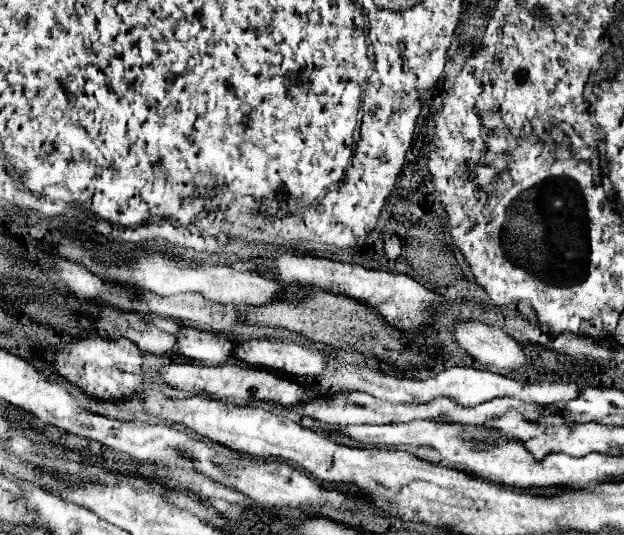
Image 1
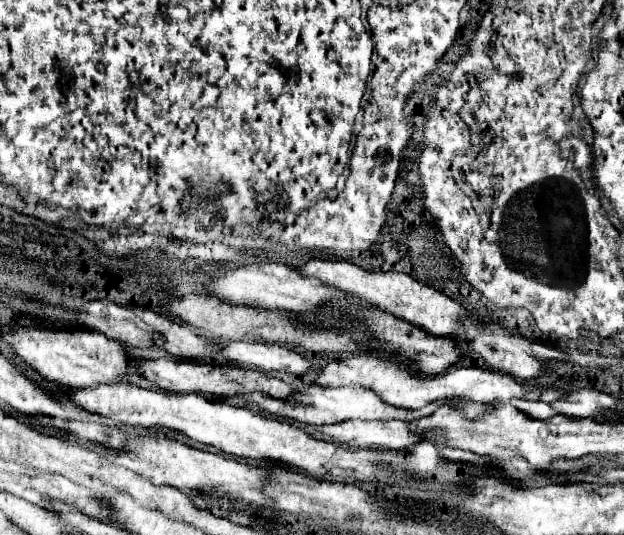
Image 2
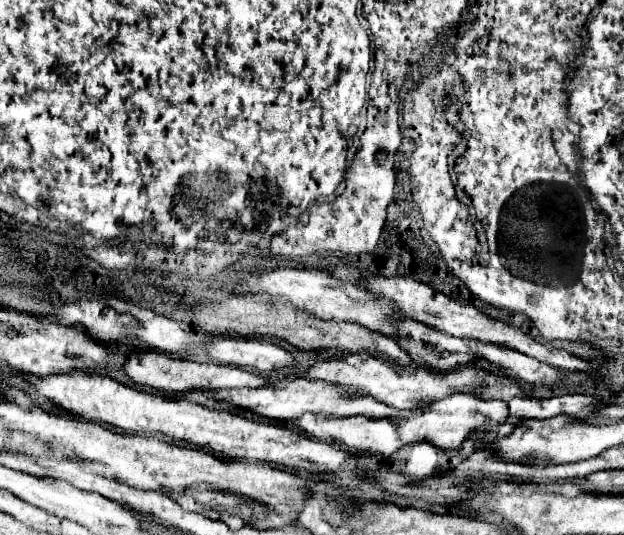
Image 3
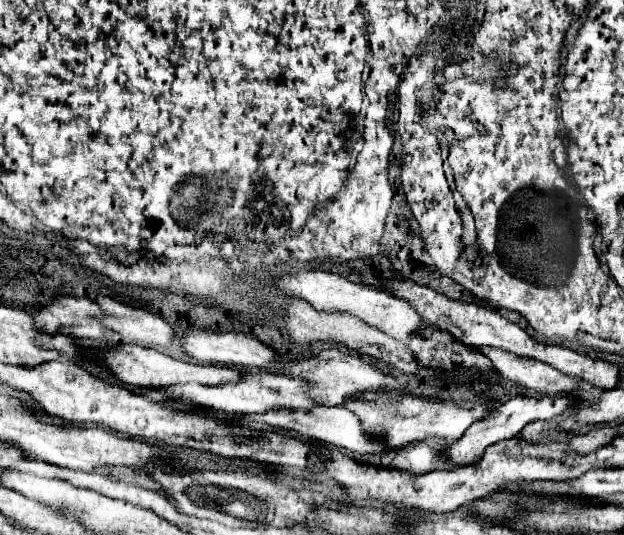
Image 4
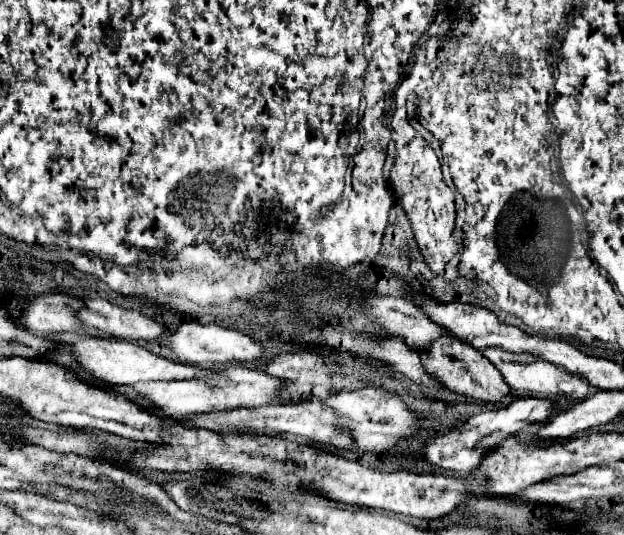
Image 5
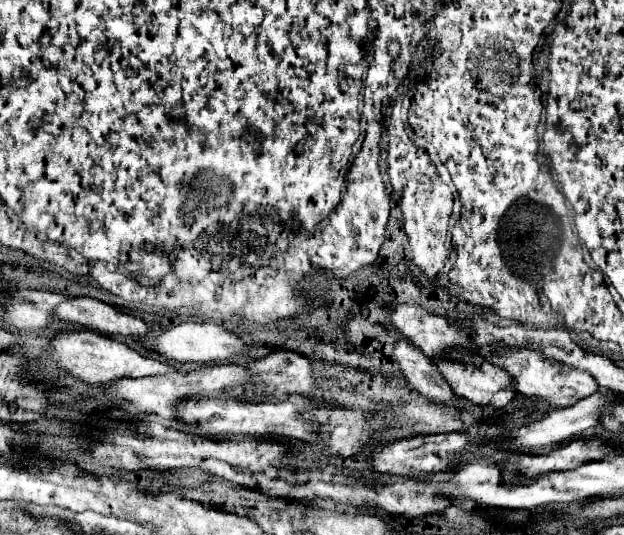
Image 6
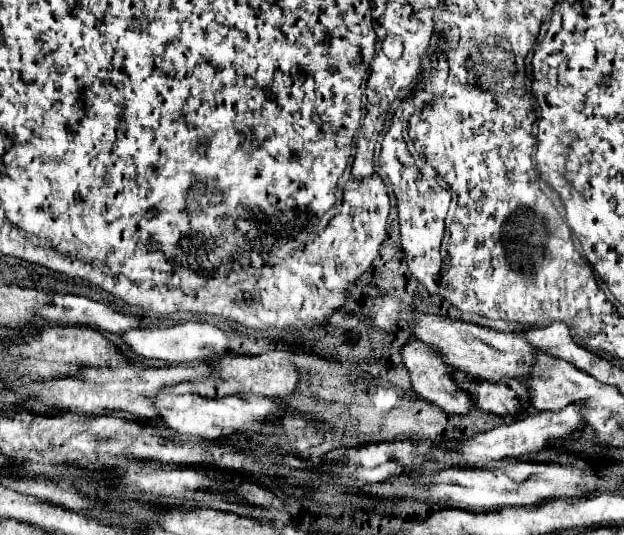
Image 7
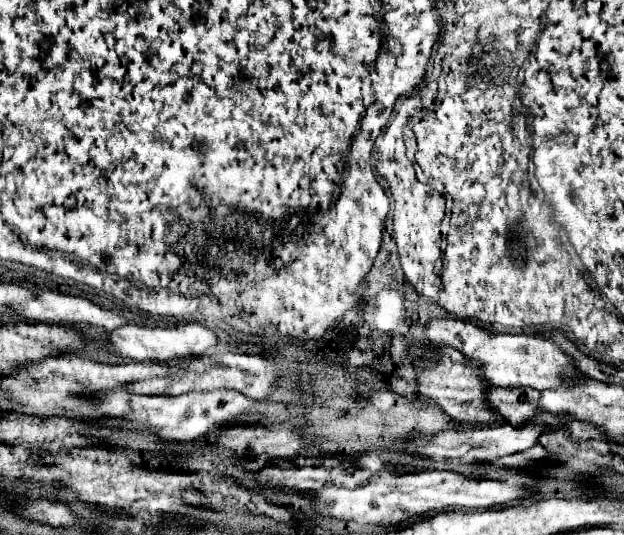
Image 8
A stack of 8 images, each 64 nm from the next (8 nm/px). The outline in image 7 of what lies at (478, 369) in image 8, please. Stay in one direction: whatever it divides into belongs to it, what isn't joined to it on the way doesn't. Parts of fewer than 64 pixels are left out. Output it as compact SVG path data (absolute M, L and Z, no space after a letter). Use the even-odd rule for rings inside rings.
M410 340L404 348L402 348L402 358L404 358L404 364L410 372L410 378L412 378L412 390L418 392L424 400L440 406L444 412L448 412L450 416L464 416L464 414L470 414L470 410L474 408L474 402L472 402L472 396L468 390L460 388L456 382L454 382L454 368L448 366L442 358L442 352L438 352L434 346L430 344L424 344L420 340Z

